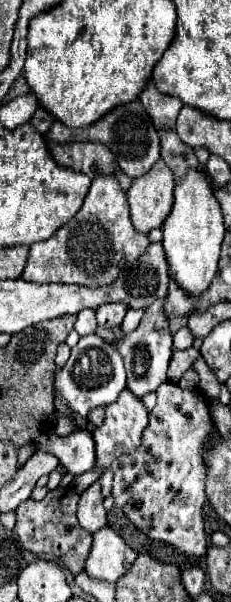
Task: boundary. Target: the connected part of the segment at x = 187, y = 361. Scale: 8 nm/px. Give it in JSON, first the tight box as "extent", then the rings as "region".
{"extent":[168,346,200,382],"region":[[[193,346],[188,348],[188,350],[182,350],[182,352],[174,352],[170,368],[168,368],[168,380],[176,382],[178,376],[182,376],[186,372],[186,368],[190,368],[199,356],[200,351]]]}

